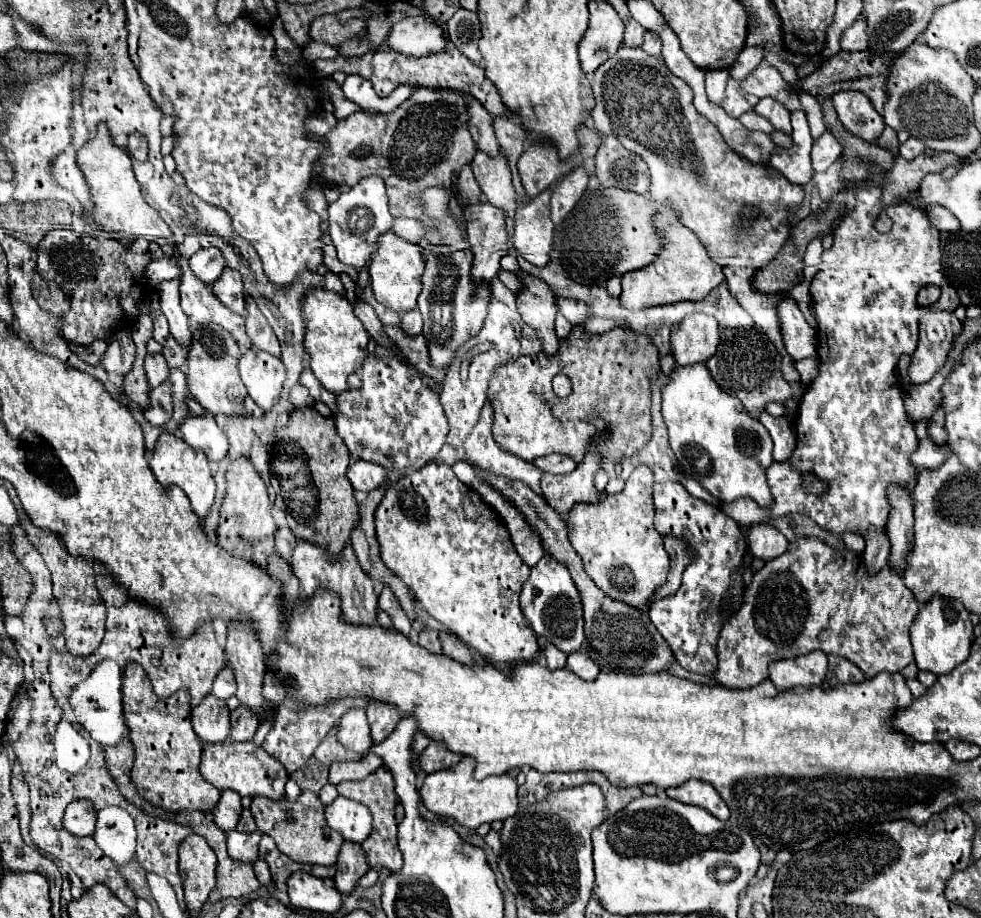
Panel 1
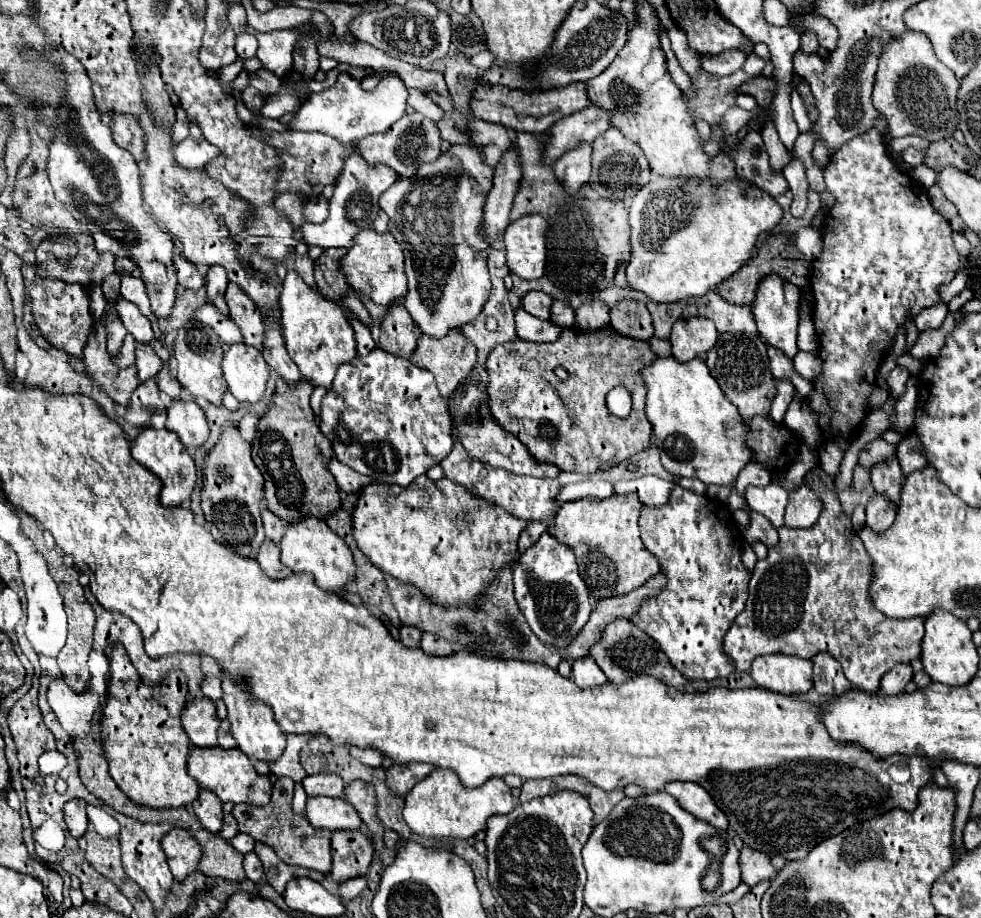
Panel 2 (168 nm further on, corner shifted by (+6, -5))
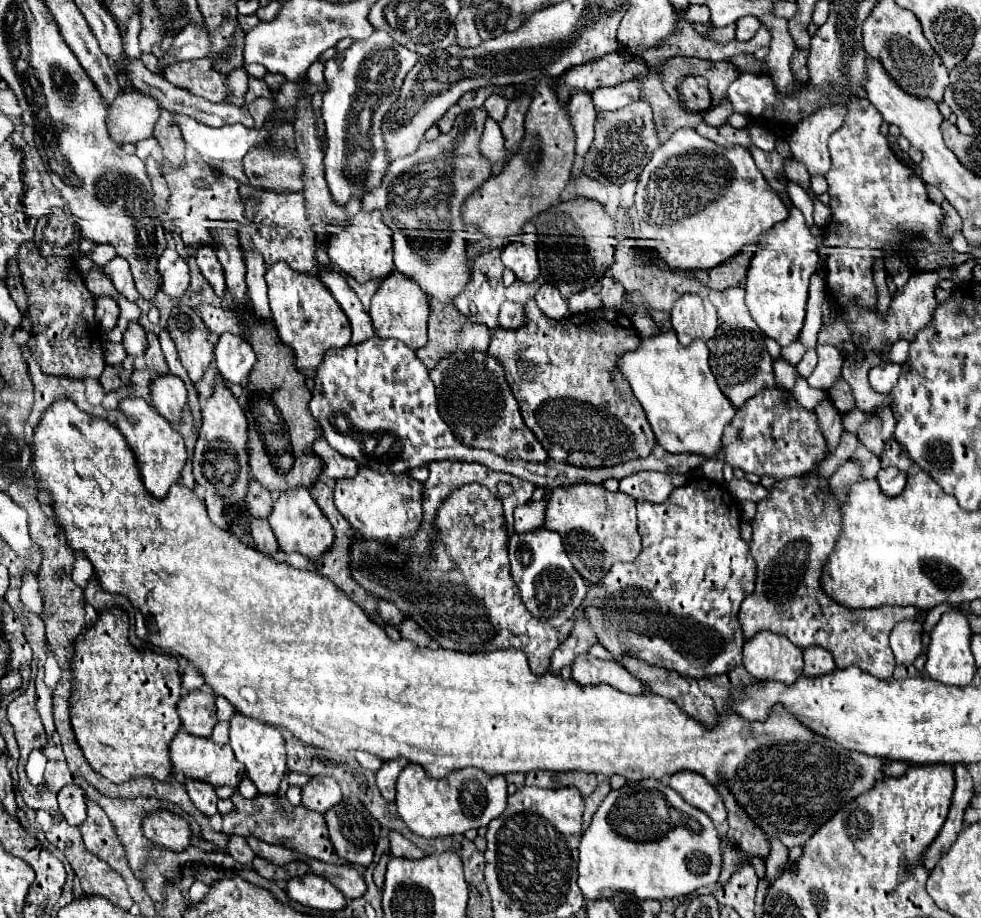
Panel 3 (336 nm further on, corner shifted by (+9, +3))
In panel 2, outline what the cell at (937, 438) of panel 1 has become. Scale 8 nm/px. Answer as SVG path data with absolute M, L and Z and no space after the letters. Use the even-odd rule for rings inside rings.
M906 434L902 438L902 442L898 444L898 460L904 476L928 466L928 462L924 462L924 454L920 454L920 442L916 434Z

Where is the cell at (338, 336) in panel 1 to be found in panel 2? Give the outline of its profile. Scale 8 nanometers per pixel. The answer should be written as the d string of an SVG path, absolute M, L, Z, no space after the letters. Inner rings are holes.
M288 270L284 278L278 304L280 304L282 336L292 362L298 366L302 376L308 382L312 382L312 386L324 386L328 390L328 386L332 386L336 366L356 356L354 330L342 306L324 298L316 288L306 286L304 280L294 270Z

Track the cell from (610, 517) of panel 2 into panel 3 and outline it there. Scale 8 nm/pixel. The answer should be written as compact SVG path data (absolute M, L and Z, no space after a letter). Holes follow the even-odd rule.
M585 482L569 488L553 488L545 512L545 528L561 534L573 566L591 584L601 582L615 562L633 562L641 552L635 500L621 490L609 492L601 484Z

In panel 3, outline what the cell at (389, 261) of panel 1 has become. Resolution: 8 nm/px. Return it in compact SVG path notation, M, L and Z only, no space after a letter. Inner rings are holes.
M379 210L365 212L365 216L351 220L341 234L333 234L329 238L327 254L335 268L355 278L359 284L383 280L393 272L393 232L383 222Z

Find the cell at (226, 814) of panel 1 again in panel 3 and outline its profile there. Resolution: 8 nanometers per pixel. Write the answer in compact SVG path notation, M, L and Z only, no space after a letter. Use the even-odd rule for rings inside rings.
M187 780L185 788L187 788L187 794L189 794L191 802L205 816L217 814L217 796L215 796L215 790L211 790L213 786L207 786L205 782L199 782L199 780Z

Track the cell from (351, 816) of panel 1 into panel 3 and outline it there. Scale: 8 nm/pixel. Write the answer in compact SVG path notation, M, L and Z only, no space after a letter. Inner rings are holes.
M313 776L301 790L303 806L319 814L325 814L343 800L339 784L329 776Z

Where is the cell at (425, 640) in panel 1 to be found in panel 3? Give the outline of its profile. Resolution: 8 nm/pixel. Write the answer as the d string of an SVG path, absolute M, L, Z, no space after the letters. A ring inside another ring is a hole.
M379 600L379 614L381 614L381 618L383 618L385 624L395 626L395 628L399 626L401 620L405 620L405 616L391 602L387 602L387 600Z

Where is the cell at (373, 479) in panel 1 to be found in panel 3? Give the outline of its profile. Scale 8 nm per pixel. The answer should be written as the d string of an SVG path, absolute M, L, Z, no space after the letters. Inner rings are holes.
M319 438L315 444L313 444L313 452L323 460L325 464L325 472L327 476L335 478L335 480L341 480L341 478L353 478L359 470L357 462L353 462L351 458L345 458L341 454L337 454L337 450L333 450L325 438Z

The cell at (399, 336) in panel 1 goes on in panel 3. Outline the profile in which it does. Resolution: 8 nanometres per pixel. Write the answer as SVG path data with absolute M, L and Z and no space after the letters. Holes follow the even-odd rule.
M431 302L431 314L429 314L429 324L427 324L427 344L423 348L419 348L415 354L417 358L421 358L421 362L433 370L433 366L437 366L437 360L441 360L445 354L453 354L457 350L465 350L469 352L485 352L489 346L489 330L481 324L475 324L471 320L467 320L453 304L439 304L439 302Z

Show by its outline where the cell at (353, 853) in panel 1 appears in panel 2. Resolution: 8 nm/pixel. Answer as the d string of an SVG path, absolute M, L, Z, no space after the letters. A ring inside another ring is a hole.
M366 828L332 832L332 880L344 882L352 876L366 876L374 858L372 838L366 832Z

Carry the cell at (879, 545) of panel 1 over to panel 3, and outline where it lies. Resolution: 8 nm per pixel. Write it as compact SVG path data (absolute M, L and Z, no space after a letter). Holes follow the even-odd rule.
M885 468L885 470L879 470L879 474L877 474L879 488L889 498L895 498L895 496L899 496L903 492L905 478L907 478L907 474L899 472L897 468Z

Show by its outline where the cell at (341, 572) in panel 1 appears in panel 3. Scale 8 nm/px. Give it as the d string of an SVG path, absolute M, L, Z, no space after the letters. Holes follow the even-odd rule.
M293 488L289 492L283 492L273 504L273 512L267 520L277 536L279 550L285 554L297 552L309 560L317 560L333 548L333 542L335 542L333 526L329 524L327 516L321 512L317 502L311 498L307 488Z

